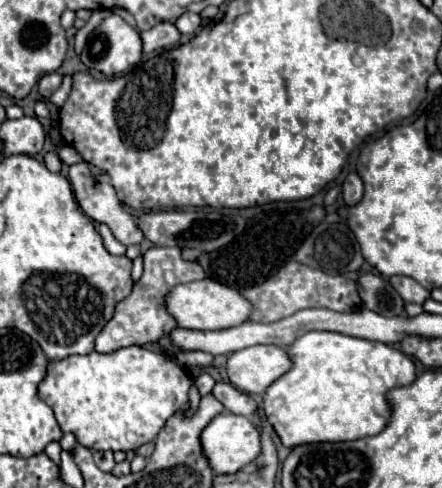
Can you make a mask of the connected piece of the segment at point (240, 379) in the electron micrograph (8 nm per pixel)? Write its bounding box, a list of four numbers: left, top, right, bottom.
[226,345,292,395]

